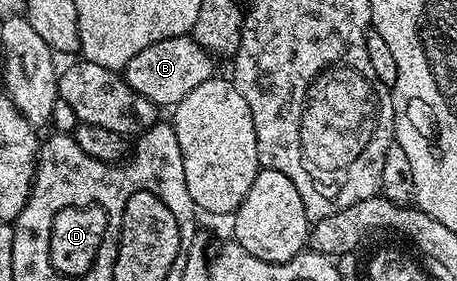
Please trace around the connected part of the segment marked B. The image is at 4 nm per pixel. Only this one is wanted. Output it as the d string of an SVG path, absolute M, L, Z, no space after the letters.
M189 34L168 37L164 41L156 41L156 45L148 45L148 49L140 49L132 61L124 69L124 78L136 93L148 97L159 109L173 108L196 85L208 81L215 74L211 52L201 43L196 42Z

